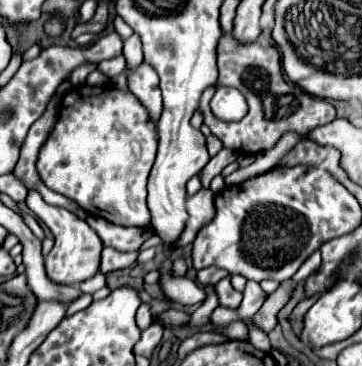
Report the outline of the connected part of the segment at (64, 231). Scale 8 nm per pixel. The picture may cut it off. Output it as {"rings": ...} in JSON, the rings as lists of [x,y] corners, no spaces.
{"rings":[[[29,191],[27,207],[51,229],[51,233],[55,237],[55,245],[49,251],[49,255],[45,257],[45,271],[47,271],[49,279],[53,279],[53,283],[57,283],[57,285],[73,285],[73,283],[91,279],[99,271],[99,255],[103,249],[103,243],[97,237],[97,233],[71,211],[47,205],[41,199],[41,195],[37,195],[37,191]]]}

